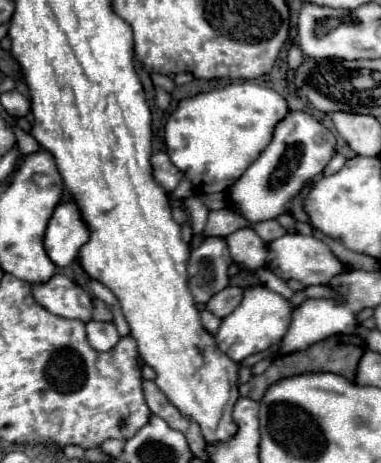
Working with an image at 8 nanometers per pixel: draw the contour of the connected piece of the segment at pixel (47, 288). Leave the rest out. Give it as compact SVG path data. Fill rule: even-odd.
M62 273L54 275L54 279L50 279L48 283L34 285L32 293L36 301L54 315L78 319L84 323L92 319L92 297Z

